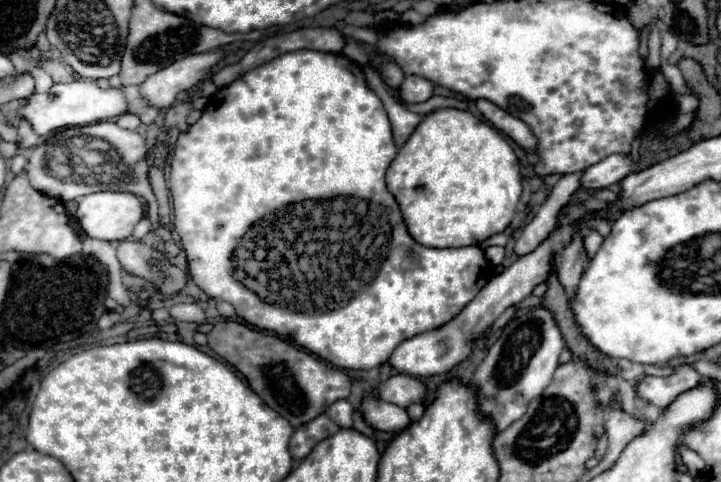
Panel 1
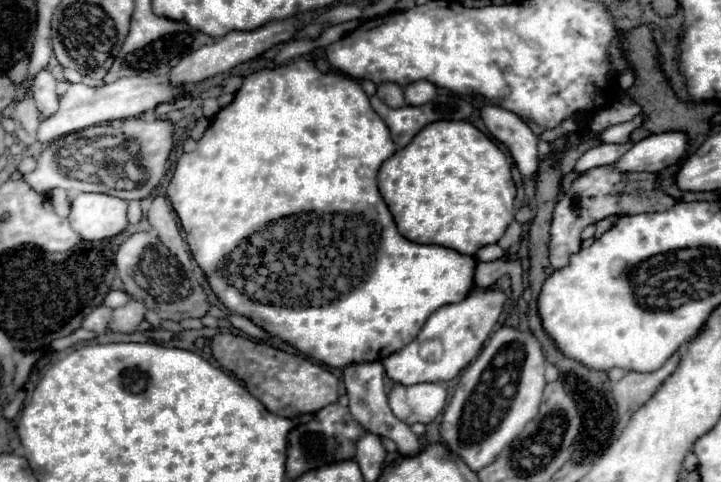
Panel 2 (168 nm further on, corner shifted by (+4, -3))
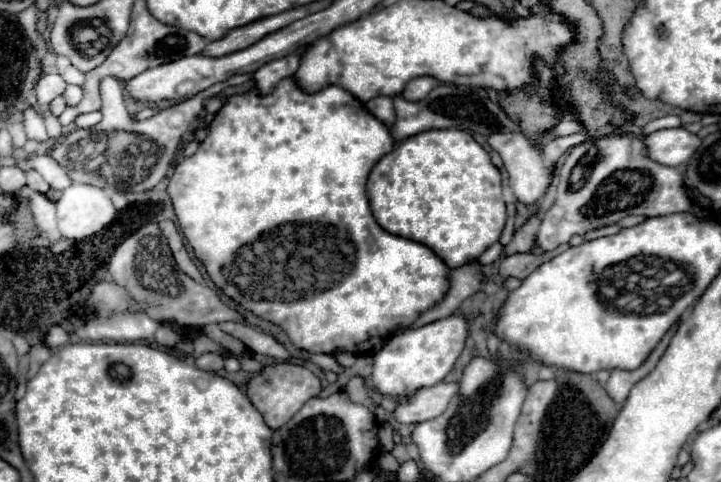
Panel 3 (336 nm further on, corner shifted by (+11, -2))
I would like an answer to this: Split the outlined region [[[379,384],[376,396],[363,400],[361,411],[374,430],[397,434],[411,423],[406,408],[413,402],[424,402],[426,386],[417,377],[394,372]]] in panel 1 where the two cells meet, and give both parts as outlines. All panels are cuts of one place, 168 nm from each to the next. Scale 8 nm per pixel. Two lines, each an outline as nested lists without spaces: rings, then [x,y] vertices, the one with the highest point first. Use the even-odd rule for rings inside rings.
[[[392,373],[379,383],[376,397],[399,407],[409,407],[413,402],[424,402],[427,396],[426,386],[417,377]]]
[[[376,396],[366,397],[362,402],[361,411],[367,424],[374,430],[397,434],[411,423],[405,407],[381,401]]]

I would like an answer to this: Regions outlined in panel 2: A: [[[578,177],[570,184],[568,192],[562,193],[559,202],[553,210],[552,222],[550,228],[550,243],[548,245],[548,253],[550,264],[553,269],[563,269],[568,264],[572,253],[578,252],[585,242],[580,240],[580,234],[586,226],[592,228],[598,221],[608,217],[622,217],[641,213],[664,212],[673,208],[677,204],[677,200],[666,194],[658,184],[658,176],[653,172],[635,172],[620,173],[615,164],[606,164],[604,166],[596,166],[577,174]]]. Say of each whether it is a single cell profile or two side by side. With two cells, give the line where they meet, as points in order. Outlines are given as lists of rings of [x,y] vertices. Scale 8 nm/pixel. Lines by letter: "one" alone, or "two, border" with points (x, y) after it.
A: one

